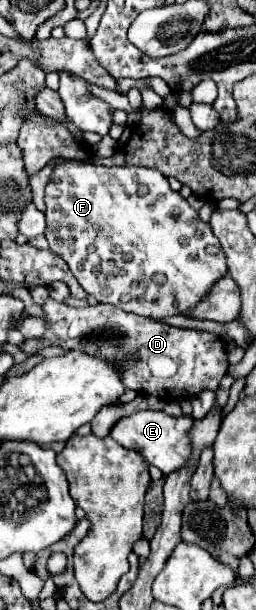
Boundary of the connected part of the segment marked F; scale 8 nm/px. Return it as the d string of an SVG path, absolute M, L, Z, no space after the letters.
M64 161L54 169L44 199L50 249L68 263L80 287L100 303L110 303L128 313L154 319L186 315L202 303L214 283L228 273L224 249L210 223L202 221L198 211L192 209L178 191L170 189L168 179L160 175L160 171L130 165L104 167Z

